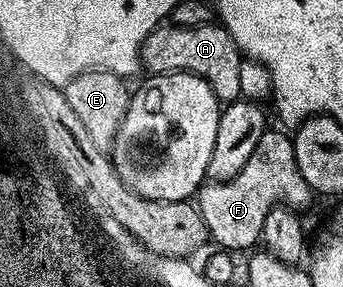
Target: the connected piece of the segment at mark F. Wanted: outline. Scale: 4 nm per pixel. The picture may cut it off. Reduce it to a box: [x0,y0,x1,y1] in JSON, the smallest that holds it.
[197,131,313,250]

